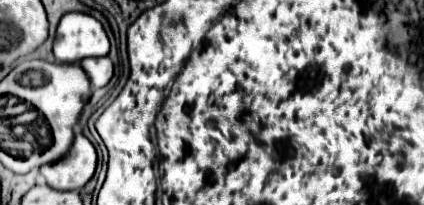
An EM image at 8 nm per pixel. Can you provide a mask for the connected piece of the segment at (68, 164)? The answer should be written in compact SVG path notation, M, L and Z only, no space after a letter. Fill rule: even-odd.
M76 133L68 153L54 163L42 165L40 173L52 189L82 189L92 179L94 169L96 149L82 133Z

